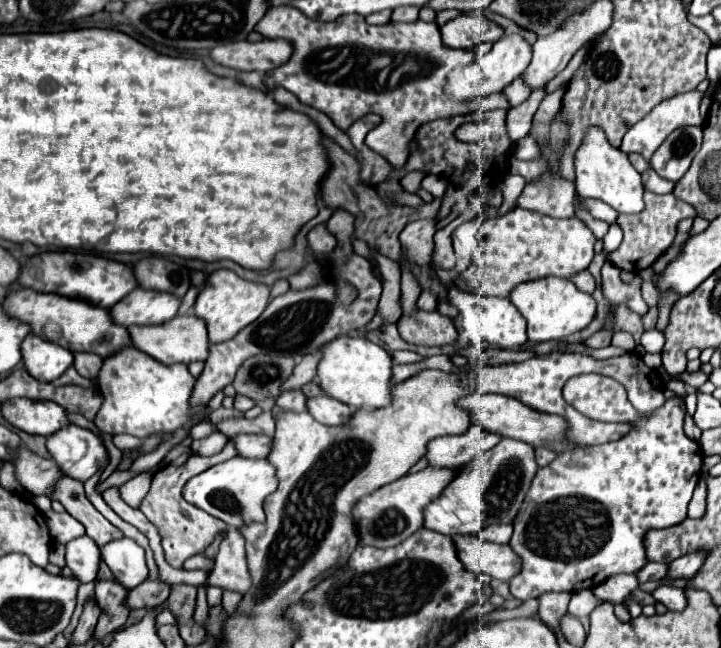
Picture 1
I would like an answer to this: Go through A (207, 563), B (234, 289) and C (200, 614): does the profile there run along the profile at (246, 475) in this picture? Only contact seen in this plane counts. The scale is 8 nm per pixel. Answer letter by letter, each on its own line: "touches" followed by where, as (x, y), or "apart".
A: apart
B: apart
C: apart

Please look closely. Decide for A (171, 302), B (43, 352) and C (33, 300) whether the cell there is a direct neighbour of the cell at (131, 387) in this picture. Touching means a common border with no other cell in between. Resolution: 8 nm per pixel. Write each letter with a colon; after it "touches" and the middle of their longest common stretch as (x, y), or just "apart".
A: apart
B: touches (62, 373)
C: touches (118, 351)

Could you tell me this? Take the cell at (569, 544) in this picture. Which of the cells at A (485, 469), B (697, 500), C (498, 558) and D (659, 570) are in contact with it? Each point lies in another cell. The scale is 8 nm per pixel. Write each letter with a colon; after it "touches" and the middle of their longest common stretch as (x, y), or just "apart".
A: touches (526, 494)
B: touches (692, 495)
C: touches (518, 558)
D: touches (641, 567)

